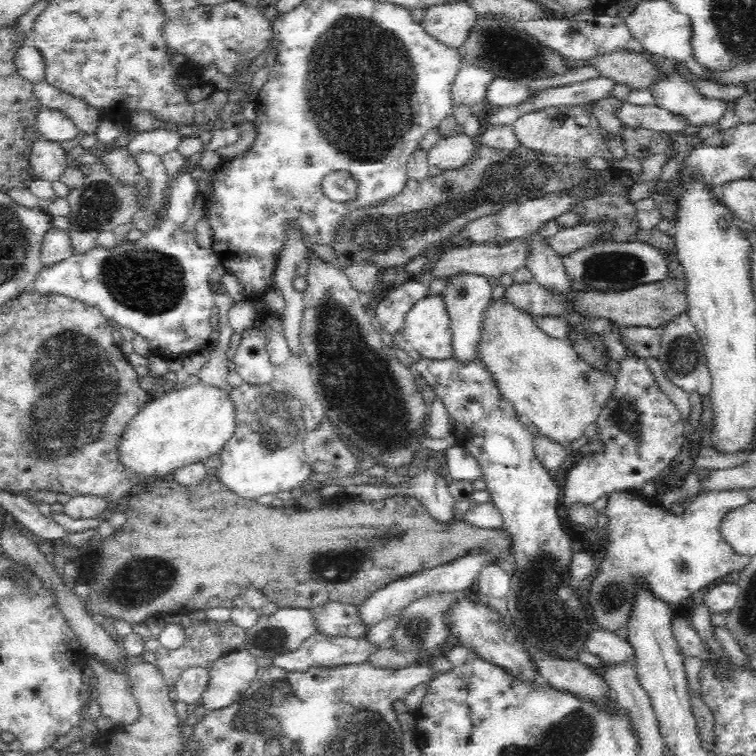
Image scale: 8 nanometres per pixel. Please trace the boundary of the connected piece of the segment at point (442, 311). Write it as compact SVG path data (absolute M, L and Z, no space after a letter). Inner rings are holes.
M442 294L429 295L424 298L424 301L416 304L408 312L401 332L408 347L418 352L422 359L440 362L454 358L455 350L453 350L451 323L446 307L444 307L444 301L442 301Z

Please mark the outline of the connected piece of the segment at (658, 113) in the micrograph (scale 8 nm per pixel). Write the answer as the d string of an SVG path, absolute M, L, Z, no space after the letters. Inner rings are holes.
M625 101L616 113L626 127L645 128L668 134L684 132L689 125L689 121L684 117L654 104L635 105Z

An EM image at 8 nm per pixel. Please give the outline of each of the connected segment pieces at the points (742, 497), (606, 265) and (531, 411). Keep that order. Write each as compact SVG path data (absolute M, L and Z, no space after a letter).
M745 490L700 491L695 495L695 500L684 507L684 512L677 516L670 509L653 503L652 499L642 499L638 492L612 492L603 511L608 518L609 544L588 594L588 604L600 628L608 631L626 628L629 610L633 603L635 591L633 588L638 584L638 580L644 580L656 597L660 597L669 606L676 607L682 603L690 603L690 596L697 590L706 588L714 582L720 582L728 574L736 574L744 570L751 562L751 557L736 553L734 547L724 539L720 526L728 516L728 512L734 512L736 508L746 506L750 502L752 500Z
M608 237L598 239L586 245L584 248L574 250L561 257L568 281L578 282L588 290L618 293L642 284L651 284L664 280L667 276L668 265L666 257L646 241L632 239L629 241L617 241Z
M502 297L499 300L490 300L490 304L488 304L488 307L484 310L483 318L483 328L480 330L480 338L478 338L478 344L476 344L476 361L484 365L484 369L487 370L489 376L491 376L497 391L501 394L501 398L511 406L515 414L525 415L528 421L536 425L540 433L544 436L548 436L549 439L556 440L568 446L574 439L583 436L586 430L590 428L592 422L598 418L598 414L600 414L600 410L602 410L601 406L605 403L609 392L613 389L615 382L613 382L612 374L610 372L604 373L602 369L593 367L588 362L585 362L568 341L553 338L548 335L548 333L543 332L535 318L529 314L527 310L517 308L510 299Z

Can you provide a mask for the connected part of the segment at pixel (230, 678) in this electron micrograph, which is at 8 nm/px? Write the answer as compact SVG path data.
M245 650L215 660L209 668L207 689L199 704L213 711L238 701L248 692L258 669L256 657Z

